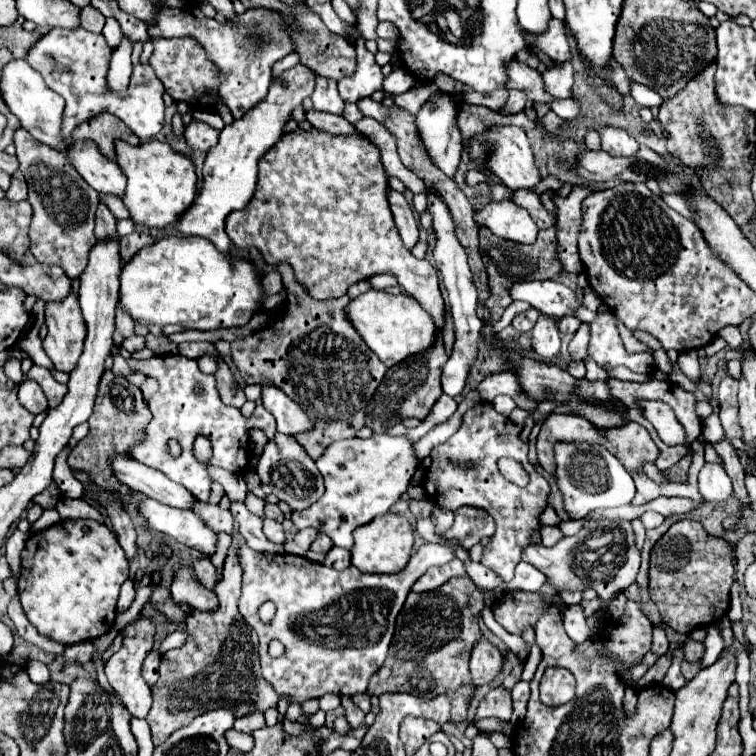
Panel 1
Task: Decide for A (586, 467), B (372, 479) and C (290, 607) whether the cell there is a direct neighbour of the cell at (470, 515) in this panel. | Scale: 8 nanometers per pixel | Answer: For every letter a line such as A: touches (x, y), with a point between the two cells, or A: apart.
A: apart
B: apart
C: touches (455, 541)

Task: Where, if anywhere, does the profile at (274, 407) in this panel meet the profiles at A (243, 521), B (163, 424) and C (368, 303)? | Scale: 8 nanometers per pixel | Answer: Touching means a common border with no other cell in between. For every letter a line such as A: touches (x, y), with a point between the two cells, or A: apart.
A: apart
B: touches (274, 422)
C: apart

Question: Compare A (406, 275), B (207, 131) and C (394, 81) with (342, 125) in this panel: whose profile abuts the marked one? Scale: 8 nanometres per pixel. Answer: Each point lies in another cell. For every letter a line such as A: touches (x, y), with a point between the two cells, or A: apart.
A: touches (333, 133)
B: apart
C: apart

